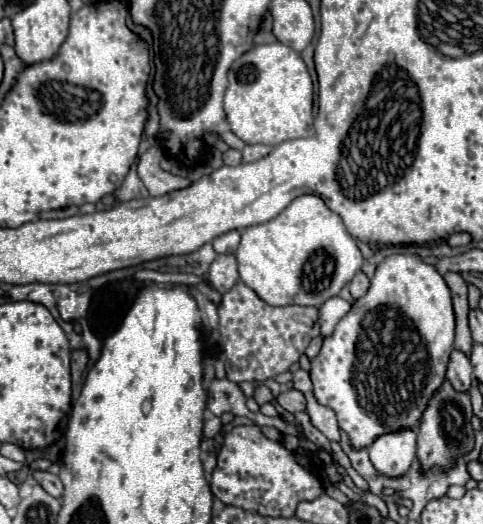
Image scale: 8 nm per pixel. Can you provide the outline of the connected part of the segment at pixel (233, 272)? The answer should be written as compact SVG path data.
M226 253L226 255L218 255L210 269L208 269L208 283L218 291L218 293L226 293L228 289L232 289L232 285L238 281L238 269L236 269L236 257Z

